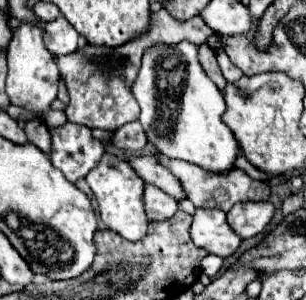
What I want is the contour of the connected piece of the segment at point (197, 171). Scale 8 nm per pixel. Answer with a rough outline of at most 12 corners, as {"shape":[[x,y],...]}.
{"shape":[[157,152],[197,208],[229,212],[267,200],[269,186],[243,170],[207,172]]}

